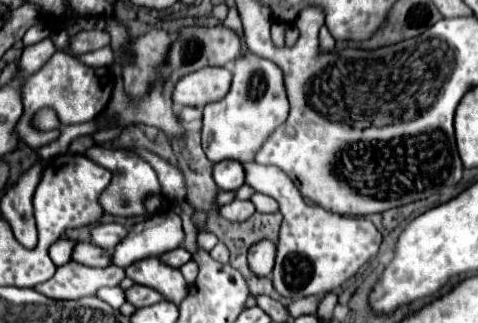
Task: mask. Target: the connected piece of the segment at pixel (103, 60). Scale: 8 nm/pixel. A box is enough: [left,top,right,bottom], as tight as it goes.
[77,48,111,68]

